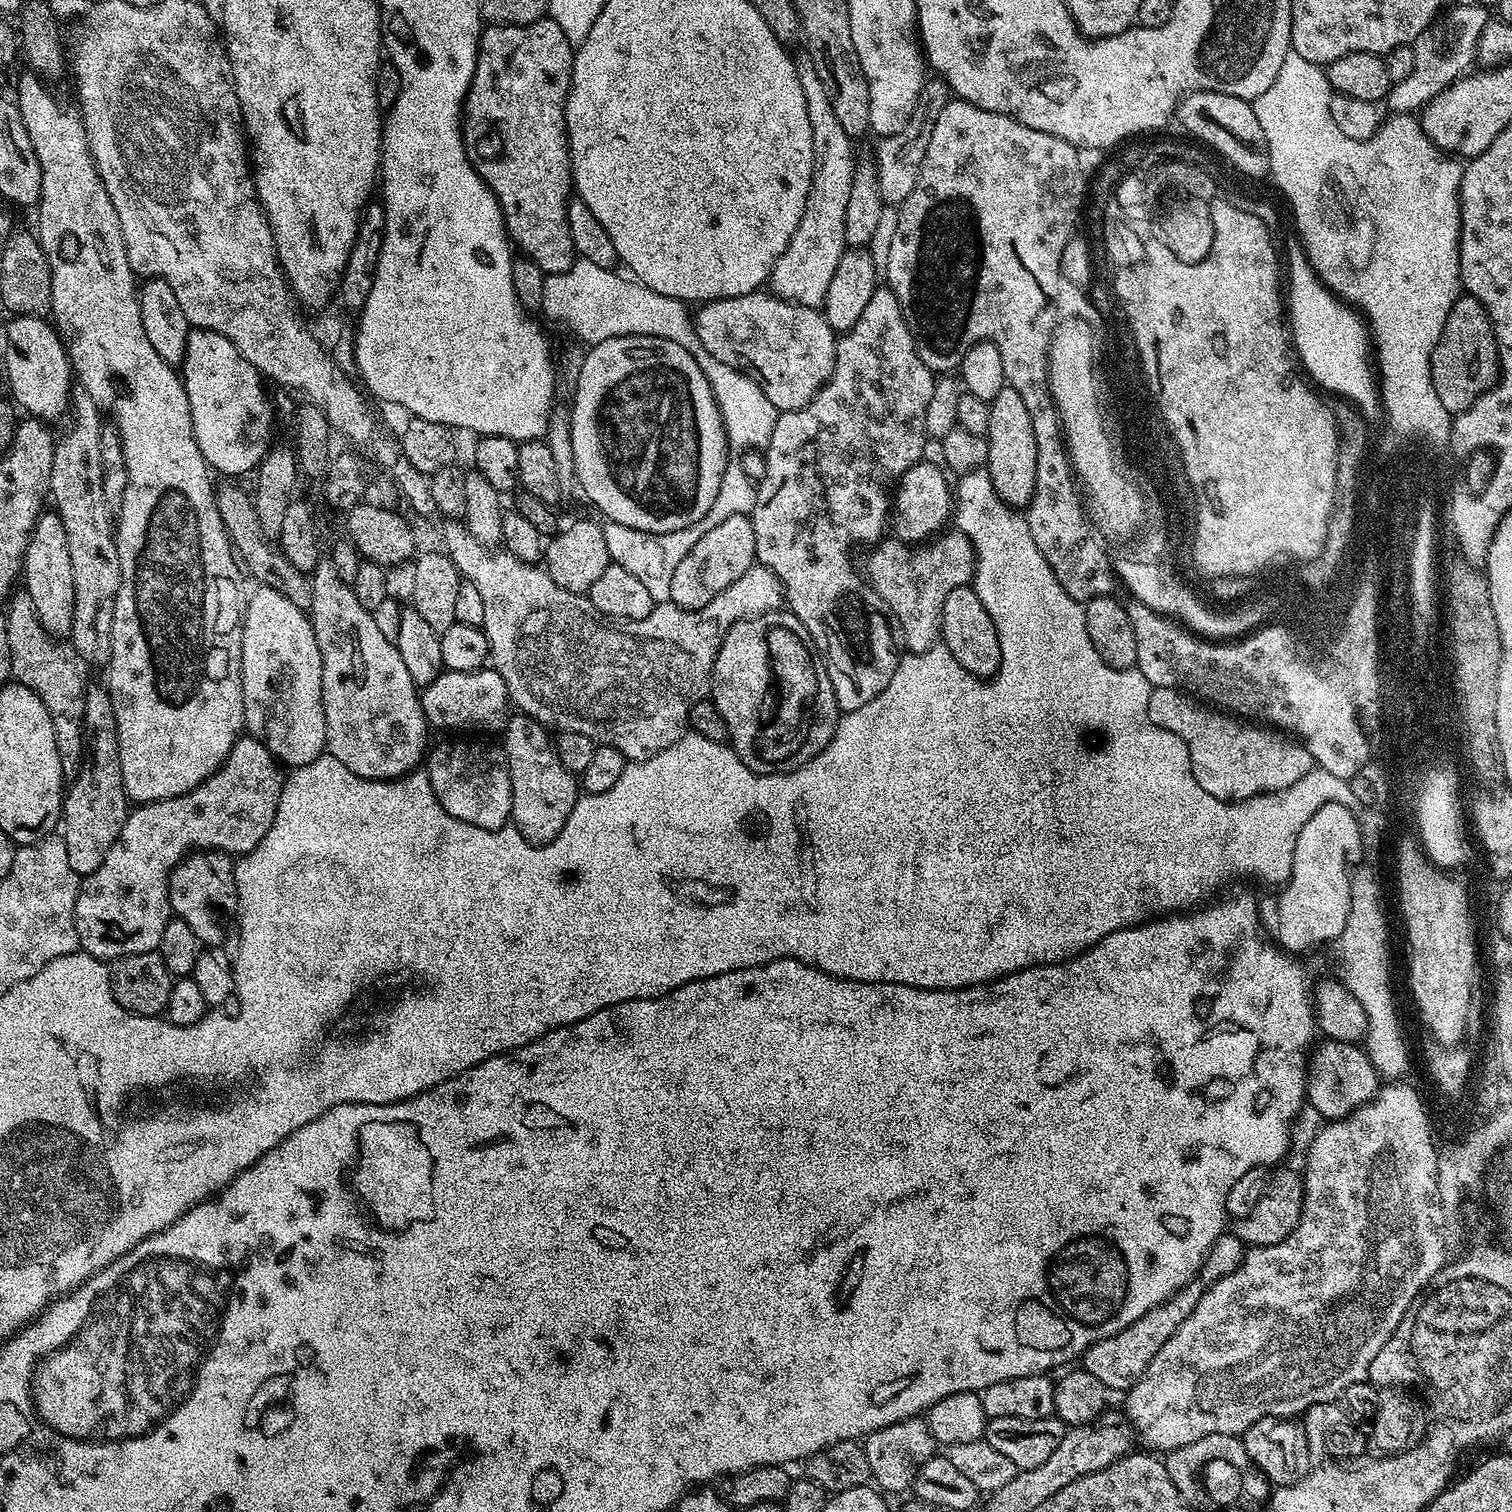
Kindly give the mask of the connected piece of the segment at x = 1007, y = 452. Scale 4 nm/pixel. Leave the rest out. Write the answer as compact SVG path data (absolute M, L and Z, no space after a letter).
M1005 386L994 394L988 405L988 463L986 470L994 482L994 490L1013 510L1027 509L1034 494L1035 467L1038 463L1038 446L1034 442L1034 426L1026 411L1026 402L1018 390Z

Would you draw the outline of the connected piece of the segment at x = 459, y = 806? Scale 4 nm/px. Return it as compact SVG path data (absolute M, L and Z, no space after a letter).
M448 738L445 744L427 753L426 771L436 801L446 814L493 832L505 827L512 818L510 770L503 747L499 743L487 744L484 740L487 739Z

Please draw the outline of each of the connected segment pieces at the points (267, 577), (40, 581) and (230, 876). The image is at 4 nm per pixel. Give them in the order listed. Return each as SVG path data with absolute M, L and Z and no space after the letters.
M219 483L215 489L219 517L222 518L228 538L232 541L233 549L243 562L247 573L249 570L251 576L256 580L255 583L276 590L298 609L309 611L312 602L312 584L309 577L300 572L296 566L291 565L280 550L262 534L251 495L234 485L237 483L222 483L224 484Z
M45 510L36 519L24 551L22 588L30 594L30 602L34 602L38 622L42 622L44 629L57 638L71 637L74 622L74 574L70 567L70 550L66 546L66 529L62 526L62 518L54 510Z
M215 850L193 851L173 868L172 877L168 880L168 897L175 919L186 922L201 945L222 943L238 912L233 857Z

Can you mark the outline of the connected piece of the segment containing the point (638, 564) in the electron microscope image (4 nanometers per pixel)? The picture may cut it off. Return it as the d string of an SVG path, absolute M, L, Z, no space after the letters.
M736 458L729 459L722 486L718 490L718 498L714 498L714 506L698 522L686 526L682 530L670 530L662 534L654 534L646 530L634 530L634 526L622 526L611 522L604 524L606 534L606 550L610 550L612 563L622 566L622 570L630 570L642 586L646 586L646 591L650 593L650 598L656 604L666 604L670 601L670 581L674 578L674 569L678 567L678 562L694 550L694 545L699 542L714 526L719 526L721 522L726 522L726 518L735 516L748 516L754 510L756 501L757 485L746 473L740 469L740 464Z

